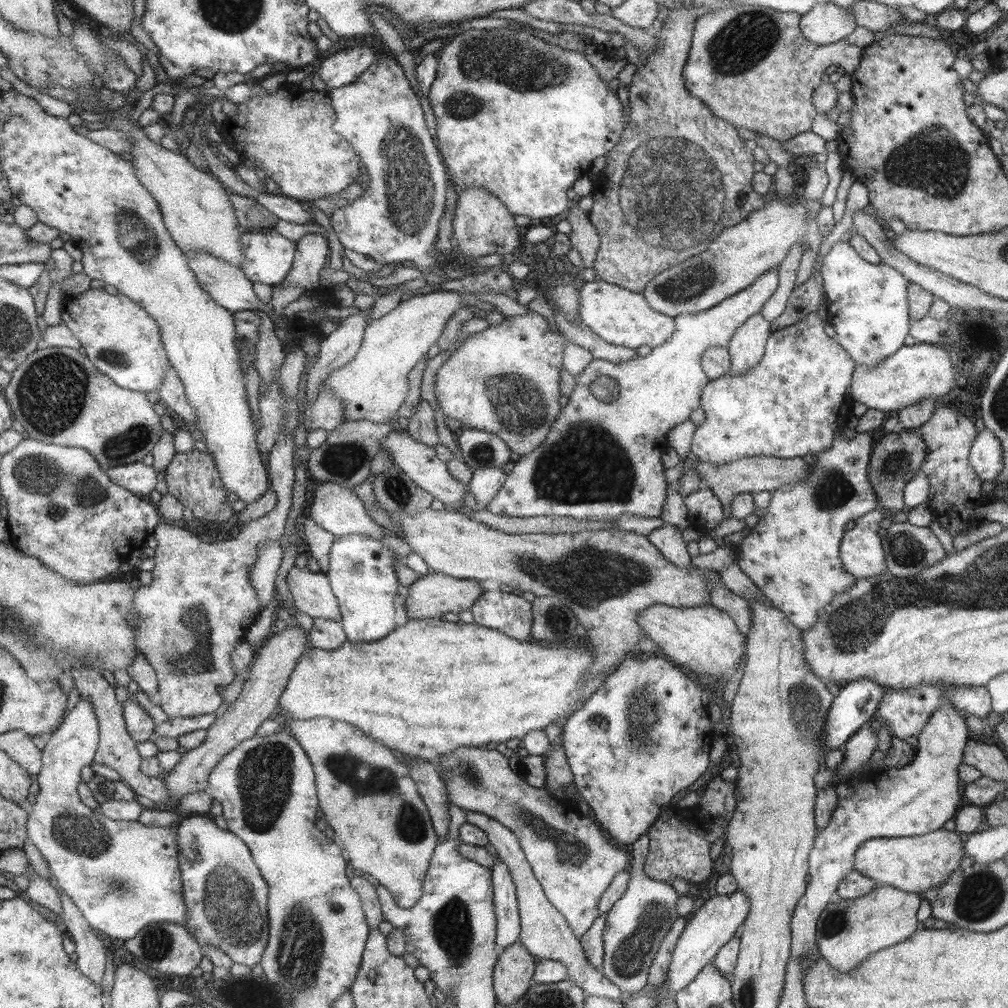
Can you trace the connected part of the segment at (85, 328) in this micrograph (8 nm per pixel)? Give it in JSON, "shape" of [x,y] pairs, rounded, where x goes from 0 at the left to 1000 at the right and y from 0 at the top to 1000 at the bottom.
{"shape":[[[90,287],[78,296],[70,296],[61,301],[62,321],[72,328],[85,347],[85,352],[102,371],[111,375],[122,385],[143,389],[153,389],[159,386],[171,363],[167,348],[164,347],[161,326],[150,312],[146,312],[136,300],[124,292],[108,292],[103,287]]]}

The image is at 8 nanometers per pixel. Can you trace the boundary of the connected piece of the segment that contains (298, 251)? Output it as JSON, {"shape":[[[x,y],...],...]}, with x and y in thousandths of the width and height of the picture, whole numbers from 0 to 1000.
{"shape":[[[313,231],[301,233],[294,240],[289,266],[280,282],[289,282],[289,285],[311,290],[317,284],[314,274],[320,262],[323,262],[325,253],[326,245],[322,234]]]}

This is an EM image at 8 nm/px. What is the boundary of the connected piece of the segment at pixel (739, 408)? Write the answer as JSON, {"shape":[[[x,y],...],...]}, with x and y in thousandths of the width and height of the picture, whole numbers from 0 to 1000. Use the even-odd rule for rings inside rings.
{"shape":[[[805,310],[803,313],[799,313],[799,317],[791,319],[785,323],[781,323],[776,327],[765,330],[761,341],[758,343],[758,353],[751,362],[746,366],[740,367],[738,370],[730,372],[718,372],[703,378],[701,383],[697,385],[694,391],[693,406],[698,410],[698,418],[695,424],[691,424],[688,432],[685,447],[690,452],[694,458],[705,458],[707,462],[721,460],[739,453],[769,453],[769,454],[789,454],[805,452],[813,449],[815,446],[821,446],[826,438],[826,429],[830,427],[830,423],[834,423],[840,413],[844,413],[844,401],[840,397],[840,385],[843,385],[845,377],[845,369],[849,361],[842,355],[838,347],[834,347],[834,343],[829,339],[828,335],[822,334],[818,329],[818,321],[814,318],[814,313],[811,310]]]}

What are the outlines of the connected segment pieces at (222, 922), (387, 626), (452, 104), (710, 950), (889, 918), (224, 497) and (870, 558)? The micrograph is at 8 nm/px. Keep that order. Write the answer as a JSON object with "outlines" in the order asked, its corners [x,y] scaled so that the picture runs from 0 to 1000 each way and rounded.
{"outlines":[[[[196,808],[184,812],[176,821],[176,830],[179,833],[184,898],[188,900],[185,919],[188,926],[200,939],[210,937],[223,943],[235,956],[247,959],[259,957],[266,937],[266,879],[250,843],[230,824],[220,823],[208,809]]],[[[345,530],[331,533],[325,556],[326,563],[321,570],[333,593],[343,635],[349,638],[373,636],[392,625],[390,595],[396,579],[390,567],[392,552],[387,544],[376,535]]],[[[504,27],[470,30],[463,29],[461,32],[457,31],[457,34],[455,34],[453,38],[446,37],[442,41],[439,41],[436,44],[438,53],[436,54],[433,62],[434,67],[430,82],[423,91],[423,96],[425,97],[425,101],[432,116],[433,144],[436,145],[437,152],[439,153],[441,165],[444,165],[446,181],[448,182],[448,185],[450,185],[451,188],[455,190],[457,188],[464,188],[466,185],[479,185],[480,188],[484,188],[485,192],[489,192],[493,197],[496,197],[496,199],[500,201],[509,214],[525,214],[529,220],[533,220],[535,217],[541,216],[541,214],[545,214],[545,216],[547,216],[547,214],[553,214],[555,210],[563,208],[563,196],[561,196],[561,190],[566,187],[566,183],[568,183],[572,177],[576,177],[576,175],[584,175],[587,159],[590,159],[592,155],[600,155],[602,151],[613,143],[614,137],[616,137],[616,133],[619,129],[619,125],[622,124],[623,121],[623,114],[618,111],[616,102],[614,102],[612,95],[604,90],[602,82],[595,79],[590,68],[582,61],[580,53],[572,50],[561,50],[560,47],[557,46],[549,46],[548,43],[541,42],[540,39],[533,38],[532,35],[521,34],[517,30],[507,30]]],[[[730,882],[727,887],[712,889],[706,887],[705,890],[687,908],[681,915],[676,929],[672,932],[667,944],[667,951],[664,955],[661,974],[657,976],[659,983],[670,986],[682,978],[694,962],[702,957],[707,949],[713,944],[717,938],[721,938],[730,927],[730,922],[734,921],[743,906],[743,893],[741,889]]],[[[876,878],[866,882],[858,890],[841,893],[827,891],[810,915],[813,948],[834,966],[844,964],[863,946],[905,929],[905,925],[910,923],[908,905],[912,895],[914,893],[910,887],[894,885],[889,880]]],[[[193,445],[189,448],[175,449],[172,458],[164,466],[164,474],[167,489],[177,494],[197,516],[225,518],[235,509],[229,502],[232,493],[223,482],[215,457],[209,449]]],[[[869,504],[849,514],[845,525],[838,527],[833,540],[833,558],[849,574],[872,571],[880,566],[880,555],[870,532],[876,509]]]]}

